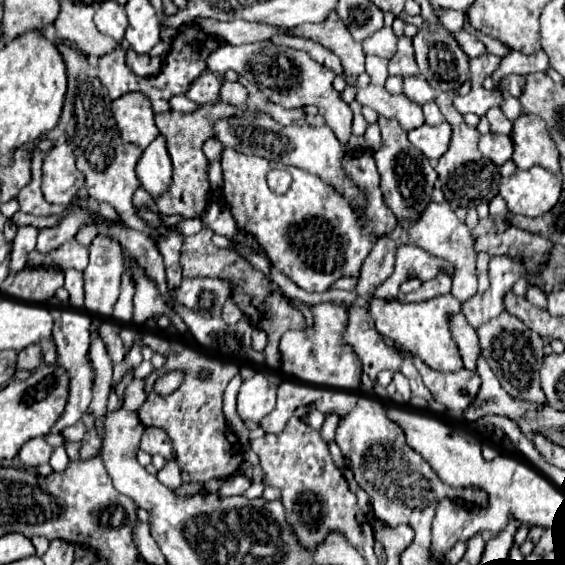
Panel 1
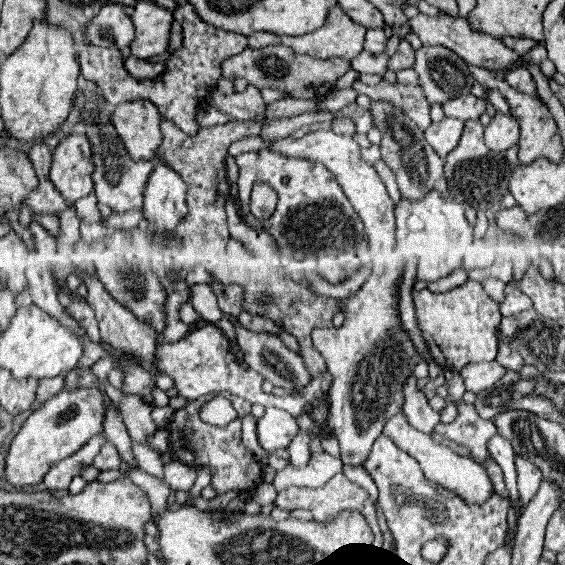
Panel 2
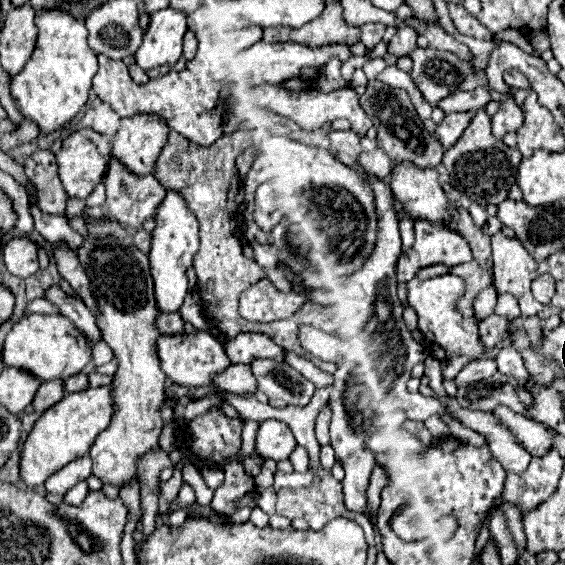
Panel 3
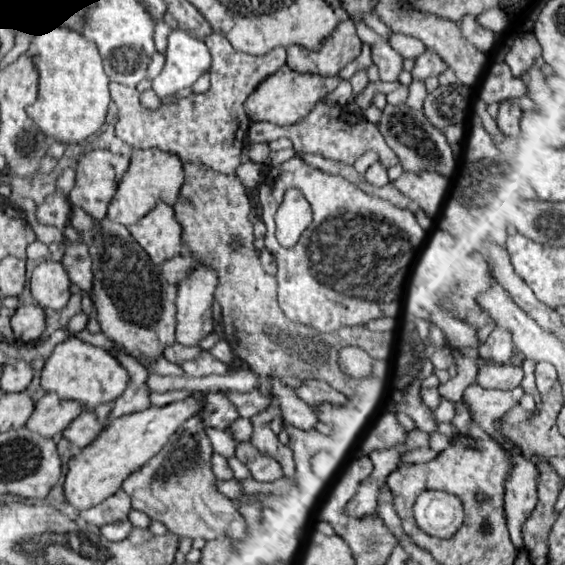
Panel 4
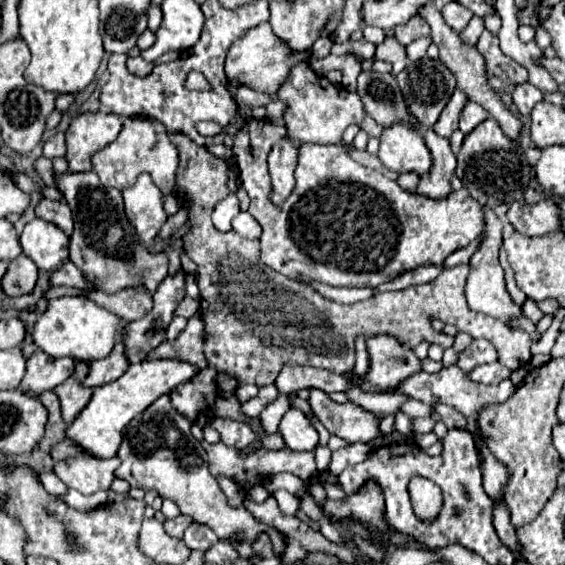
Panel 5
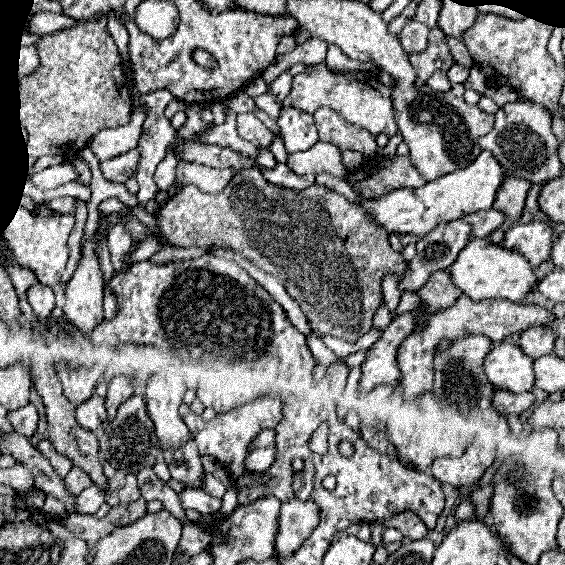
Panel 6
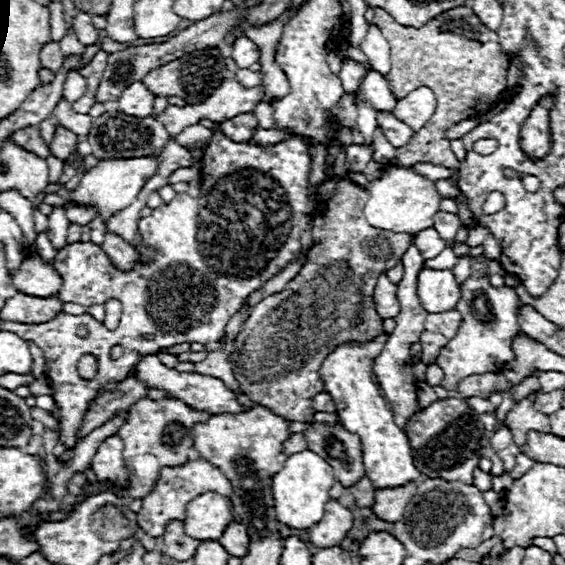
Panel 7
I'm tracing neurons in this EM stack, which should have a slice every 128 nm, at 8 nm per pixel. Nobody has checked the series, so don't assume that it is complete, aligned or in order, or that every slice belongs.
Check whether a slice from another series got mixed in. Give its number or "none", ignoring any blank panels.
none

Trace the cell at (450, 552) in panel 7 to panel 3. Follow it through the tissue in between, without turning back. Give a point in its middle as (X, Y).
(79, 470)

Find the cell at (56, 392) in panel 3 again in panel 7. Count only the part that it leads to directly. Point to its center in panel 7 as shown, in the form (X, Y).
(390, 504)

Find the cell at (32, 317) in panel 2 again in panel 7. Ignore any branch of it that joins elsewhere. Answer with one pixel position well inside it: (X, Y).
(304, 486)

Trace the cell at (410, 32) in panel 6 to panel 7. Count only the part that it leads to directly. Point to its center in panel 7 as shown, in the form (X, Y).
(549, 403)

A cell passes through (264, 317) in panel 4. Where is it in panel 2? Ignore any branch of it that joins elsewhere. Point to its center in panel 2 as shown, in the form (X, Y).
(199, 159)

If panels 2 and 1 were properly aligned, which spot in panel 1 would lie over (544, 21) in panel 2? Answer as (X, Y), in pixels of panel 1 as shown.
(541, 24)

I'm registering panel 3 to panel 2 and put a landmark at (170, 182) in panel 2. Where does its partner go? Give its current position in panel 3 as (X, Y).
(179, 188)

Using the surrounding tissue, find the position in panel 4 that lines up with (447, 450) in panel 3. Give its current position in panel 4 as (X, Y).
(475, 454)

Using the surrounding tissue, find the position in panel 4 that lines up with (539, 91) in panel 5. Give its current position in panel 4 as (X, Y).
(528, 104)

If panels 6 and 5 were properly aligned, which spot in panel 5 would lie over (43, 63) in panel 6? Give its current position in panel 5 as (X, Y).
(563, 448)

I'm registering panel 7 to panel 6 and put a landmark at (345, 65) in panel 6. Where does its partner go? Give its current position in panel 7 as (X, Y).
(503, 335)

